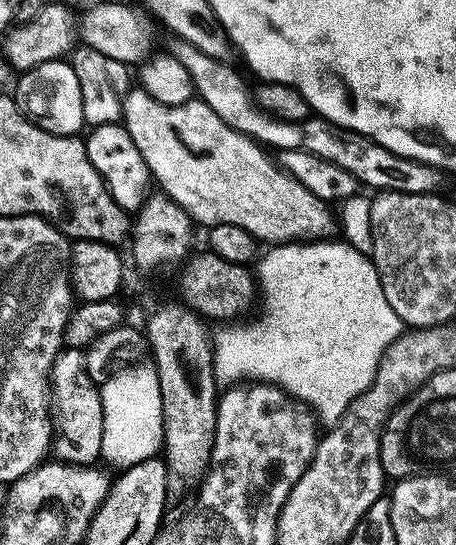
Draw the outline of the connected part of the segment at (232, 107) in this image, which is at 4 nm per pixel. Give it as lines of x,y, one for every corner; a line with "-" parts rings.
179,37
175,38
171,45
168,45
168,52
174,58
179,59
184,67
188,68
189,77
193,81
194,90
199,100
211,107
212,111
215,111
216,115
224,120
224,123
228,123
234,130
246,136
253,137
261,144
276,147
275,150
278,151
306,149
306,133
302,133
302,129
306,129
306,120
298,122
280,121
268,116
260,109
252,107
248,89
246,93
246,87
241,77
233,70
234,67
231,64
214,60
214,58
194,47
192,43

